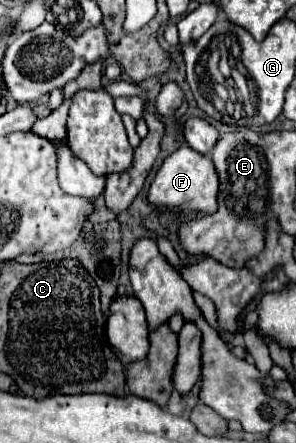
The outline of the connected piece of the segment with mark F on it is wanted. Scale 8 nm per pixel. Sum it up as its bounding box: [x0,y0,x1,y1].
[148,146,218,214]

